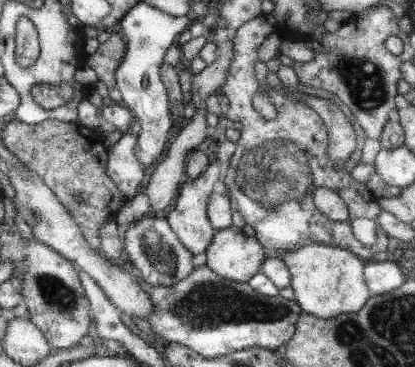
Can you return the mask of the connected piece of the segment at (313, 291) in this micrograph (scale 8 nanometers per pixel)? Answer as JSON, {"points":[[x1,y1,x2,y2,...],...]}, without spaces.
{"points":[[311,242,296,251,269,250,269,257,282,259,290,270,294,300,300,304,304,313,328,319,343,313,356,313,370,299,372,293,363,279,366,261,356,257,351,251,323,242]]}

